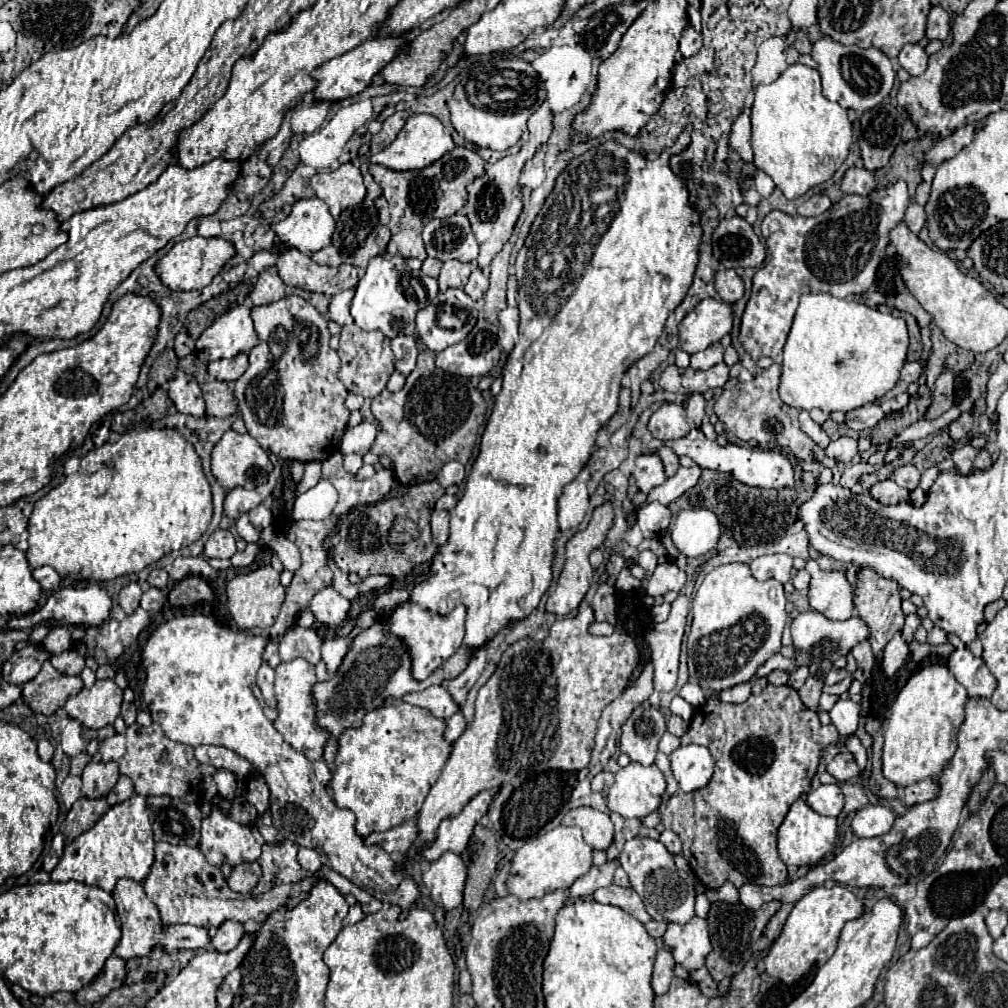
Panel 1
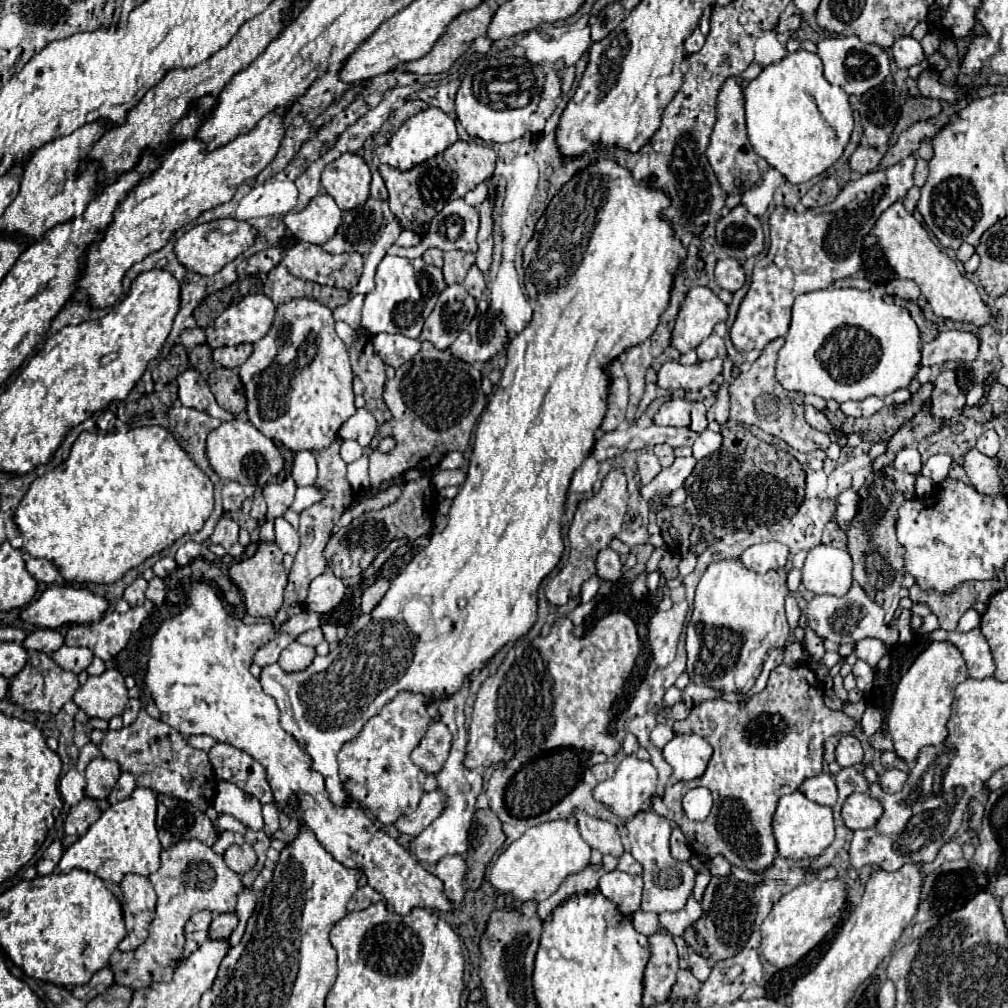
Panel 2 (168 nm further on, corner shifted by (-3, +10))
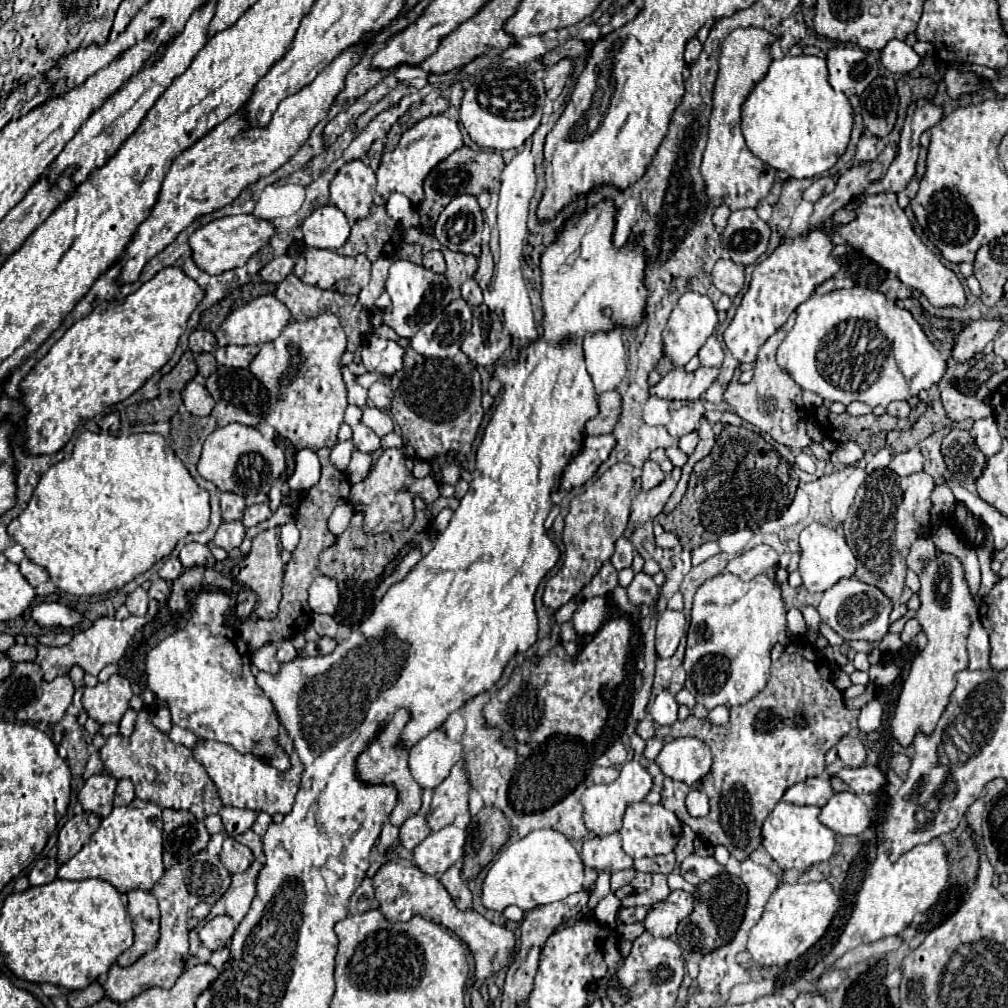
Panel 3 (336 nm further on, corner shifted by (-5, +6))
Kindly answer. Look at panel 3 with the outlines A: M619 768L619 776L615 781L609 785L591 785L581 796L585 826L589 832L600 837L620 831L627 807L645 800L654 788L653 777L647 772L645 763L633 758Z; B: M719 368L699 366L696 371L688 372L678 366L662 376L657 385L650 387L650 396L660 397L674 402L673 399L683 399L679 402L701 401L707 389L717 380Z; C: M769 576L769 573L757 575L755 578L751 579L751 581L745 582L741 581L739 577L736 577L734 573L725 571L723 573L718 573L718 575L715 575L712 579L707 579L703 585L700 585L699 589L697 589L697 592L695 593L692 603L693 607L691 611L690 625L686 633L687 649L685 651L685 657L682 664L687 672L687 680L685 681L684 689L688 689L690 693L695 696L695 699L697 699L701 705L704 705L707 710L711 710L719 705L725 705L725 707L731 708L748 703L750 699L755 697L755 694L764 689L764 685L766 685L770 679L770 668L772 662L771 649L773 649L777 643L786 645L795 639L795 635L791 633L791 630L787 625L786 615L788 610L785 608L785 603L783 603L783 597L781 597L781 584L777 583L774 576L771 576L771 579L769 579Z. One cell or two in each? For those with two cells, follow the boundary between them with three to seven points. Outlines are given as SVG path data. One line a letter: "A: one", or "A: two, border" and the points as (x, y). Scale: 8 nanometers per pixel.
A: one
B: one
C: one

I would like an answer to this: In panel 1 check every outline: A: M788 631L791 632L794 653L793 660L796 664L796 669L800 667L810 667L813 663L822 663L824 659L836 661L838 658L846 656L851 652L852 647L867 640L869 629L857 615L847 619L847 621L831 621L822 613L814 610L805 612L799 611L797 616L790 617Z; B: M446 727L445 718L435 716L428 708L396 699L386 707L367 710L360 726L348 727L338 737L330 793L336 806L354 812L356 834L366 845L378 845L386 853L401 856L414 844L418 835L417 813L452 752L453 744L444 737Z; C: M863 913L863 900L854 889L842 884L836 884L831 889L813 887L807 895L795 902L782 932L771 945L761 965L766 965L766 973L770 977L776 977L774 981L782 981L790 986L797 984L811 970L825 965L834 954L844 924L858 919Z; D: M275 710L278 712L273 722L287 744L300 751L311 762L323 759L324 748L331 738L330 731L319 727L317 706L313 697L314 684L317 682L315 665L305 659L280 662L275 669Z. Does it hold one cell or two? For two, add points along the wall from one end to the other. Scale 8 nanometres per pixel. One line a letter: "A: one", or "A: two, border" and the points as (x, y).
A: one
B: two, border (416, 816), (387, 830), (371, 832), (363, 838)
C: one
D: one

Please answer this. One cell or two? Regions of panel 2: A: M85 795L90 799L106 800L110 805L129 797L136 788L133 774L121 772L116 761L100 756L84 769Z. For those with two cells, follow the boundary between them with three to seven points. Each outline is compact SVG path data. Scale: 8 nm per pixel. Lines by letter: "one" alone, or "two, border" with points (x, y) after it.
A: two, border (121, 772), (113, 786), (106, 800)

